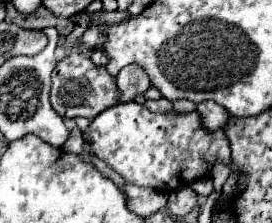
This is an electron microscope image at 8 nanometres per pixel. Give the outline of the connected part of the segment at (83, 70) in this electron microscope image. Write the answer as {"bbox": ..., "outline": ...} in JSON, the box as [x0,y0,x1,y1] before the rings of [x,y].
{"bbox":[51,53,121,119],"outline":[[[71,53],[63,57],[57,63],[51,79],[53,79],[51,105],[63,119],[75,119],[75,117],[93,119],[101,111],[121,103],[121,91],[117,87],[115,77],[105,67],[97,67],[85,53]]]}

